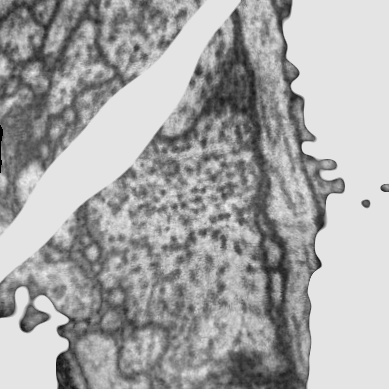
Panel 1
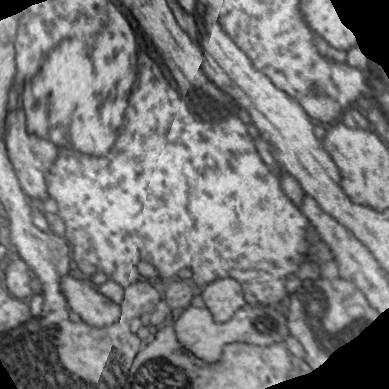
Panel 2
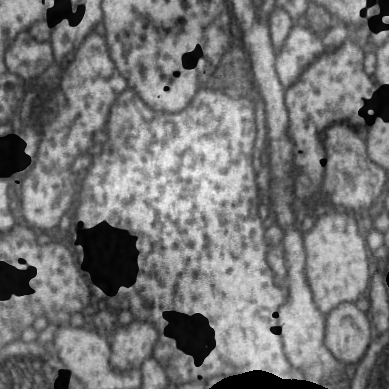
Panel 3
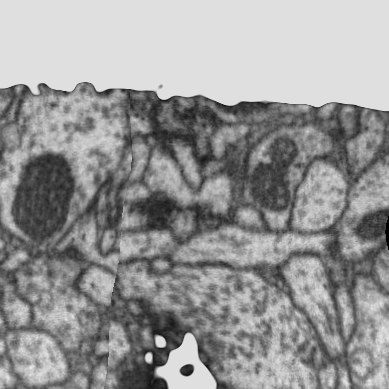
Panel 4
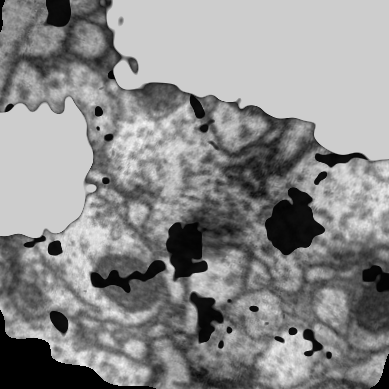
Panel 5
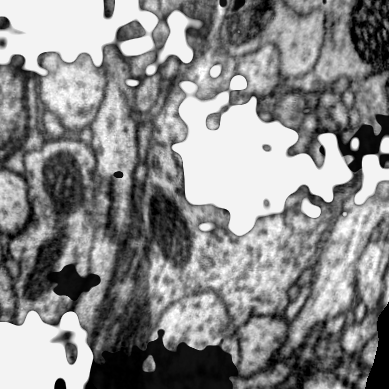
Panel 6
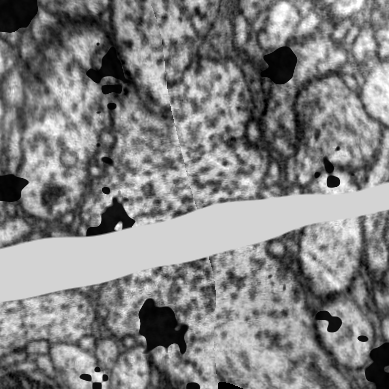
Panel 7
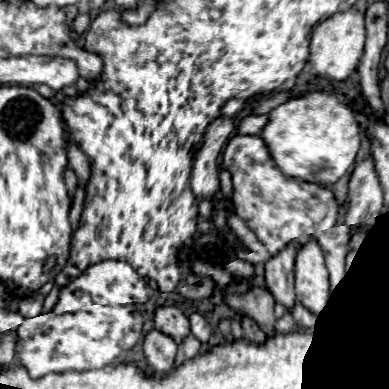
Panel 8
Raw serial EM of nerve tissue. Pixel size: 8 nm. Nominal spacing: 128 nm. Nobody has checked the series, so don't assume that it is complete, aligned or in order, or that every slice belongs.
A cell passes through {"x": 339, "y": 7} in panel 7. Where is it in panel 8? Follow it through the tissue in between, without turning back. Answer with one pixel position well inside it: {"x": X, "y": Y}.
{"x": 252, "y": 329}

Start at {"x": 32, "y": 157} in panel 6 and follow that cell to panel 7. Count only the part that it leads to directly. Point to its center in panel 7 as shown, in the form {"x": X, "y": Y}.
{"x": 279, "y": 129}

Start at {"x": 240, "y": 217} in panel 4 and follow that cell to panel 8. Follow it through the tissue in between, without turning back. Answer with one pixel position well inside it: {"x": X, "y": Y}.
{"x": 250, "y": 125}

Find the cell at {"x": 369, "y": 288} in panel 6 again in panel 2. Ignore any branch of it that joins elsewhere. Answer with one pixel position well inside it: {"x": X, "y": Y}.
{"x": 19, "y": 283}

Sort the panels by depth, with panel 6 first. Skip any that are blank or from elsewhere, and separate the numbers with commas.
6, 2, 1, 3, 7, 8, 5, 4

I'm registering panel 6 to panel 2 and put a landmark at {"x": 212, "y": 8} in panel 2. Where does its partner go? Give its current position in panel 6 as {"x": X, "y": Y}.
{"x": 45, "y": 312}

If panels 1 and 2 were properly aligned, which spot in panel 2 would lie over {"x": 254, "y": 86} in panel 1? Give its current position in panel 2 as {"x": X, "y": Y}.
{"x": 169, "y": 58}

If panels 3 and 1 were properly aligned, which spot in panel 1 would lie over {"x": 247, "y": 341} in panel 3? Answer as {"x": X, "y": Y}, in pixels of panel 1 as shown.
{"x": 254, "y": 348}

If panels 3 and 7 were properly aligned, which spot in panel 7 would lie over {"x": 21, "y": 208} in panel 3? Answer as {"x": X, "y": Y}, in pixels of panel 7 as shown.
{"x": 23, "y": 204}

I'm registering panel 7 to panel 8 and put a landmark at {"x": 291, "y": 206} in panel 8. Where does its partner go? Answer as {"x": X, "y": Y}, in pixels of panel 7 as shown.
{"x": 335, "y": 127}

